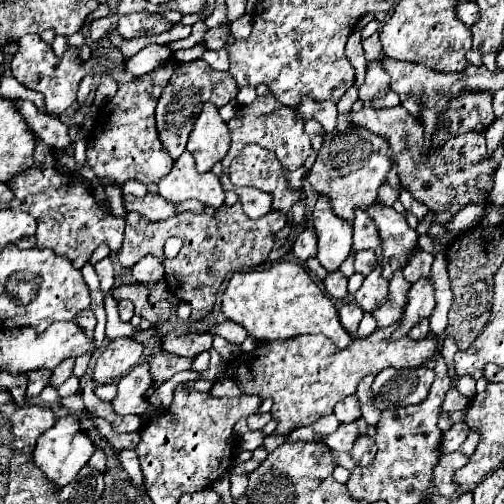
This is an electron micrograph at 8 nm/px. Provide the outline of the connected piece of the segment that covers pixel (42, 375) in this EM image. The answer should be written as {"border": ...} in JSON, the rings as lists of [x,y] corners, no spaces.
{"border":[[[29,371],[29,373],[25,373],[25,375],[27,375],[27,379],[29,379],[25,397],[27,397],[27,399],[33,399],[33,397],[37,397],[37,395],[47,387],[47,381],[49,381],[49,377],[51,377],[51,371]]]}

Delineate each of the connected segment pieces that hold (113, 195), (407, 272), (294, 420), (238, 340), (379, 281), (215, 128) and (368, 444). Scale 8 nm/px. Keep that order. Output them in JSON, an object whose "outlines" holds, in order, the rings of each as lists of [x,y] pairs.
{"outlines":[[[[107,186],[105,187],[105,192],[112,209],[112,214],[117,217],[125,218],[128,211],[125,210],[123,205],[121,189],[116,186]]],[[[419,251],[411,263],[407,263],[407,267],[403,269],[403,275],[409,283],[415,283],[419,281],[421,277],[427,277],[429,275],[429,269],[431,269],[431,263],[433,263],[433,255],[431,253],[425,253],[425,251]]],[[[395,325],[377,329],[365,339],[353,339],[347,349],[335,347],[335,343],[325,335],[299,335],[285,341],[263,341],[257,343],[249,355],[237,355],[235,361],[231,361],[229,367],[233,371],[229,373],[229,379],[233,379],[241,391],[257,391],[261,399],[271,399],[271,415],[277,421],[273,435],[285,435],[295,427],[313,425],[319,417],[329,415],[339,399],[355,393],[357,383],[367,373],[379,373],[387,367],[417,367],[425,359],[433,357],[439,347],[439,341],[433,337],[421,341],[403,337],[387,343],[393,331]]],[[[229,319],[225,323],[211,326],[209,332],[221,335],[223,339],[227,339],[229,343],[235,343],[235,345],[241,345],[247,339],[247,331]]],[[[379,267],[365,277],[361,289],[353,295],[353,299],[363,311],[369,311],[369,313],[387,301],[387,279],[381,277]]],[[[205,103],[187,141],[187,151],[193,155],[197,171],[211,171],[211,167],[227,155],[229,141],[227,123],[219,117],[217,107]]],[[[361,435],[361,437],[357,439],[357,443],[355,443],[355,447],[351,449],[351,457],[355,459],[355,463],[357,463],[359,467],[367,467],[367,465],[373,463],[375,451],[377,451],[377,447],[375,447],[373,439],[371,439],[369,435]]]]}

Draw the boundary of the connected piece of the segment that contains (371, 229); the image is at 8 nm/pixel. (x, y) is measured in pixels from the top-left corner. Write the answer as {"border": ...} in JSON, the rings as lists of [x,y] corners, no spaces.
{"border":[[[355,215],[353,219],[353,249],[373,249],[379,255],[379,233],[369,215]]]}

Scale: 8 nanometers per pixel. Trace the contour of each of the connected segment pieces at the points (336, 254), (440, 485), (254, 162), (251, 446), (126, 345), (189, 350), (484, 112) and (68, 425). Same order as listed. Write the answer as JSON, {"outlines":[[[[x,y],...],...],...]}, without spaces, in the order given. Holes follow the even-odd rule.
{"outlines":[[[[319,195],[313,209],[313,229],[317,233],[317,259],[327,271],[337,271],[351,253],[351,223],[331,211],[327,195]]],[[[461,451],[439,457],[439,463],[435,465],[435,471],[433,471],[433,483],[441,495],[445,495],[445,497],[455,495],[457,487],[453,485],[453,473],[459,467],[463,467],[467,461],[469,461],[469,457],[463,455]]],[[[261,147],[243,149],[231,163],[229,175],[233,185],[247,185],[273,195],[273,211],[291,215],[295,203],[307,203],[303,189],[291,189],[287,181],[287,169],[271,155],[259,155]],[[261,163],[261,165],[259,165]]],[[[247,431],[247,433],[241,437],[241,447],[247,449],[247,451],[255,451],[257,447],[261,447],[261,441],[263,441],[261,431]]],[[[129,337],[111,341],[95,363],[93,381],[97,385],[103,385],[111,383],[117,377],[123,377],[141,361],[141,355],[143,355],[143,345]]],[[[171,331],[163,339],[163,349],[181,357],[195,357],[205,349],[211,349],[211,333],[175,333]]],[[[487,91],[463,93],[457,99],[453,99],[441,111],[439,117],[453,131],[453,135],[473,131],[477,125],[487,127],[495,119],[491,109],[491,99],[493,99],[493,93],[487,93]]],[[[67,415],[67,417],[57,419],[57,423],[37,439],[37,445],[35,445],[35,451],[33,451],[33,459],[39,465],[39,469],[49,479],[55,481],[57,487],[63,487],[63,485],[71,483],[77,477],[77,473],[89,461],[93,451],[95,451],[95,443],[87,435],[87,431],[81,429],[81,421],[77,417],[73,417],[73,415]]]]}

